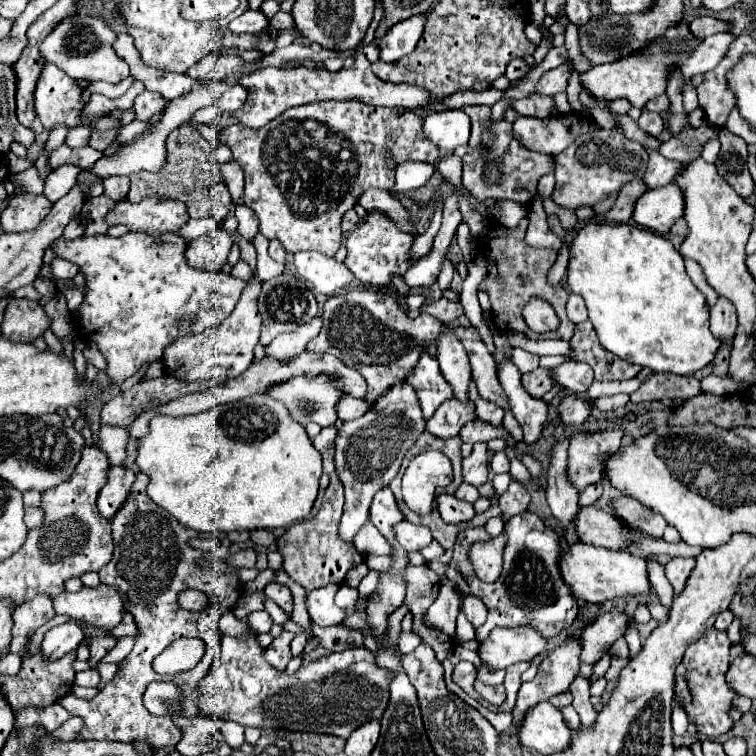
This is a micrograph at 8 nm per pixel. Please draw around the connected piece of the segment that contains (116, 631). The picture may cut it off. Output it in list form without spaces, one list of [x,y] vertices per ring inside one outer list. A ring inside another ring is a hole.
[[[127,612],[127,616],[123,616],[121,624],[119,624],[119,626],[115,626],[115,628],[111,630],[111,634],[113,634],[115,638],[129,636],[129,634],[135,634],[135,632],[137,632],[137,624],[135,624],[133,616],[129,616],[129,612]]]

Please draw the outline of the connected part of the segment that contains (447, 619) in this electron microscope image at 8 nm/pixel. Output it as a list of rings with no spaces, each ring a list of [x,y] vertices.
[[[445,578],[441,582],[437,600],[427,610],[427,622],[453,638],[455,636],[455,618],[459,614],[459,608],[461,608],[461,594],[457,592],[457,584],[453,584],[453,580]]]

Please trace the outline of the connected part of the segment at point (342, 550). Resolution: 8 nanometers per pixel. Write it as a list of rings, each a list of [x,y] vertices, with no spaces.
[[[329,426],[323,428],[321,434],[313,440],[315,448],[321,452],[323,456],[323,472],[327,472],[331,476],[331,484],[325,490],[323,496],[323,504],[321,510],[317,512],[317,516],[307,518],[299,524],[293,524],[279,540],[277,540],[277,548],[283,556],[283,570],[297,582],[301,584],[307,592],[311,592],[313,588],[321,588],[327,584],[343,584],[343,578],[347,574],[349,568],[357,566],[363,562],[363,556],[355,550],[353,544],[343,542],[337,536],[337,524],[339,518],[343,514],[343,484],[335,474],[335,464],[333,464],[333,456],[335,456],[335,438],[337,438],[337,428]]]

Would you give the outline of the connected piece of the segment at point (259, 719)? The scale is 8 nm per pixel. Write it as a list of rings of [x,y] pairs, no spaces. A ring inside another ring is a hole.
[[[255,632],[247,638],[221,636],[221,656],[211,666],[209,674],[199,682],[199,708],[205,716],[219,716],[223,720],[237,720],[243,726],[283,728],[283,730],[305,730],[305,732],[323,732],[349,738],[349,734],[369,720],[381,720],[385,704],[389,702],[389,672],[377,668],[375,654],[367,648],[353,648],[345,652],[335,652],[319,658],[317,662],[301,666],[293,676],[277,672],[261,656]]]

